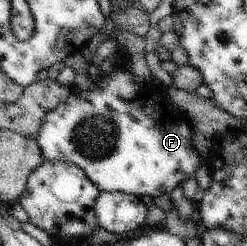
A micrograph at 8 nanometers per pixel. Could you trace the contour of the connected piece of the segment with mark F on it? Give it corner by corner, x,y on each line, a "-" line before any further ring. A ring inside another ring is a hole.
97,64
88,69
88,76
95,80
95,88
87,92
73,89
65,102
46,114
35,138
44,160
73,162
100,191
128,193
140,198
170,196
172,190
190,180
201,164
201,156
192,144
193,123
184,114
173,115
151,81
137,84
128,68
116,67
108,75
98,72

